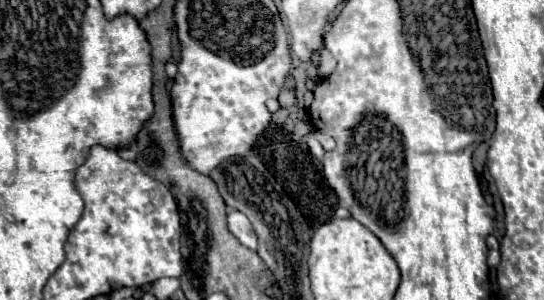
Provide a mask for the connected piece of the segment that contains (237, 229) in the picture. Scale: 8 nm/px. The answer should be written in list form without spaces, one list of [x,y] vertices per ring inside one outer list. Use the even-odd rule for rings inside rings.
[[[234,210],[228,214],[228,228],[232,230],[232,234],[240,240],[240,244],[244,244],[250,250],[258,250],[258,236],[252,228],[252,224],[248,222],[246,214]]]

